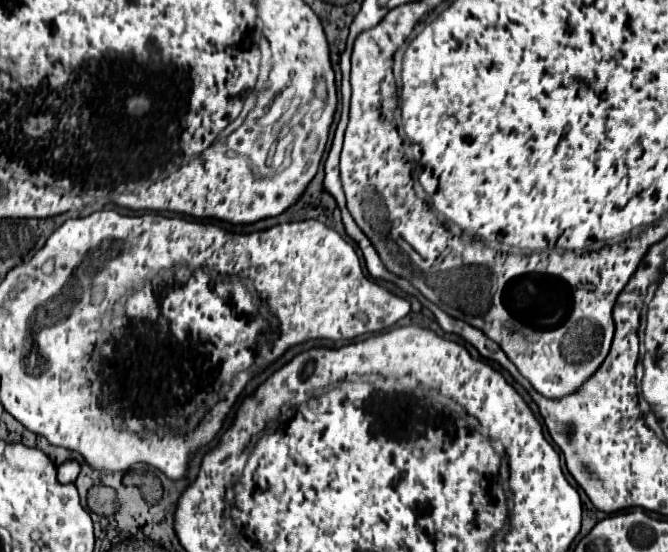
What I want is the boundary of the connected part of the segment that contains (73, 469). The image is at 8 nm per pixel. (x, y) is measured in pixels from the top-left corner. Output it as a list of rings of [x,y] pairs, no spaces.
[[[68,460],[66,464],[62,464],[58,468],[58,480],[62,484],[70,484],[70,482],[74,482],[78,478],[78,472],[80,472],[80,464],[74,462],[74,460]]]

